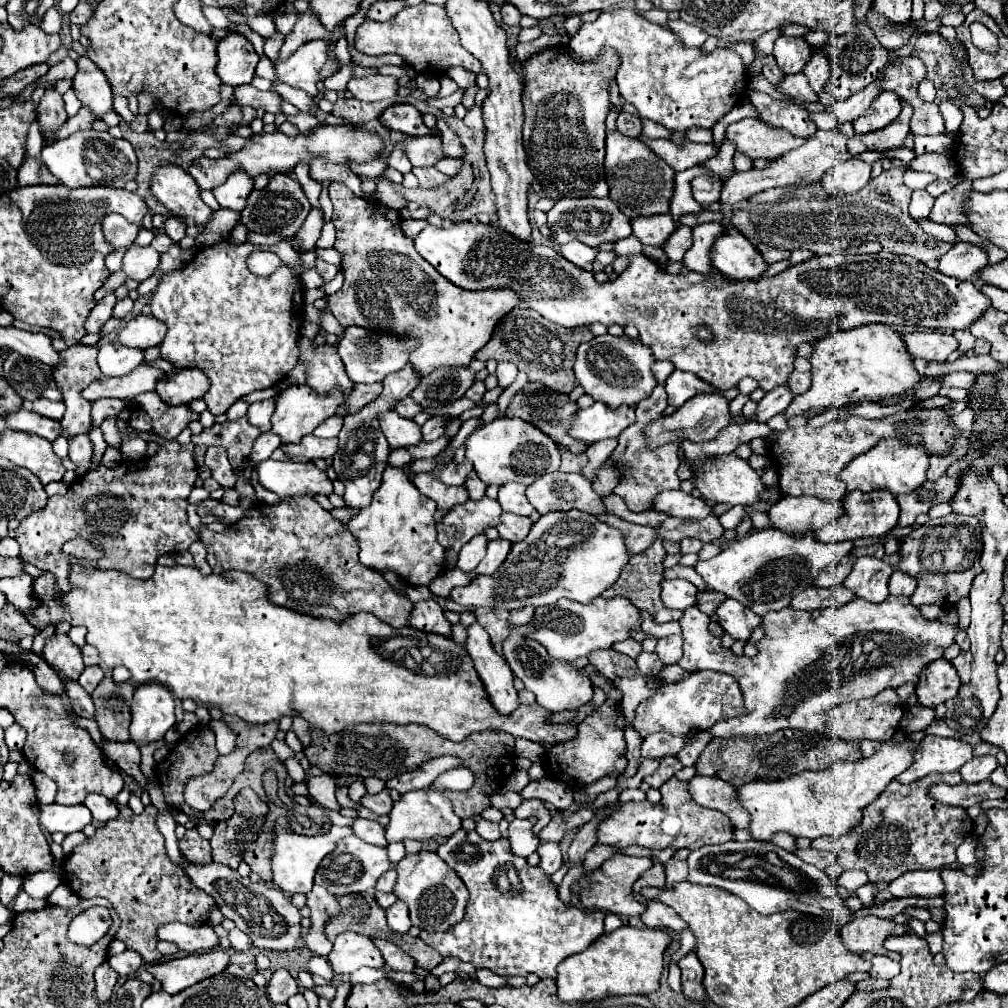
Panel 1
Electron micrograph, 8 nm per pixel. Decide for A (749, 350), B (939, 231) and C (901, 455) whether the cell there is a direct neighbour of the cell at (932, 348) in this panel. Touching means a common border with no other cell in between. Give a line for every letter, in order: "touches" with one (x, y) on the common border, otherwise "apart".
A: touches (942, 329)
B: apart
C: apart

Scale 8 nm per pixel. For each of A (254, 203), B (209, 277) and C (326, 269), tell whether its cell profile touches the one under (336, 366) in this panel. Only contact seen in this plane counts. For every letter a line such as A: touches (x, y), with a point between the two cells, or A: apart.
A: apart
B: touches (298, 348)
C: apart

